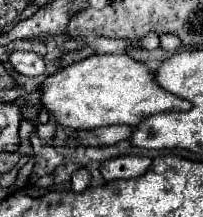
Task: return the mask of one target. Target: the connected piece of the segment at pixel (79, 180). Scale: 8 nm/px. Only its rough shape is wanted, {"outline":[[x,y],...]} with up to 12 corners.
{"outline":[[85,167],[75,171],[71,183],[77,193],[85,191],[91,173]]}

